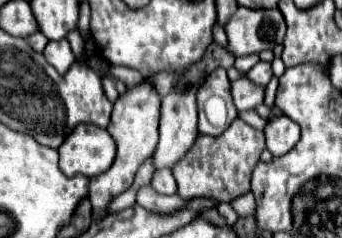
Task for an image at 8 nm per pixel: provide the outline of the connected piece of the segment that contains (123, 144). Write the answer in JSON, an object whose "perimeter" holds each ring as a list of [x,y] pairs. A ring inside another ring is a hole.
{"perimeter":[[[143,79],[139,85],[127,89],[115,101],[107,131],[113,135],[113,139],[117,143],[117,157],[115,157],[109,171],[105,171],[103,175],[97,175],[95,179],[89,181],[89,201],[93,205],[95,219],[107,215],[105,209],[107,209],[109,201],[113,199],[113,195],[127,191],[133,183],[137,169],[145,163],[145,159],[149,159],[153,155],[157,141],[159,141],[159,131],[157,131],[159,129],[159,115],[161,115],[161,97],[149,79]]]}

